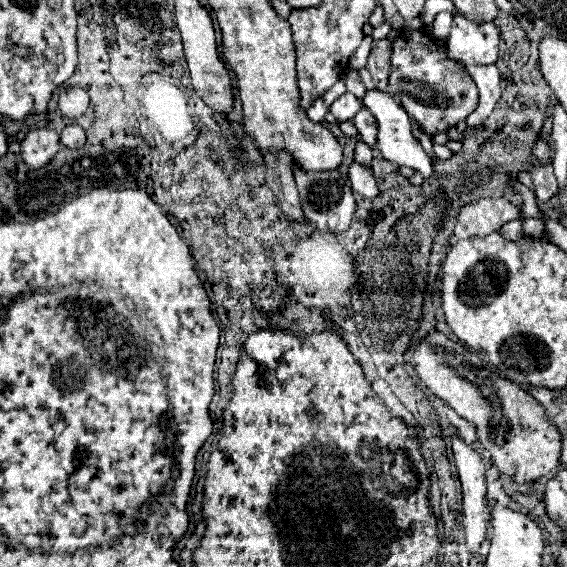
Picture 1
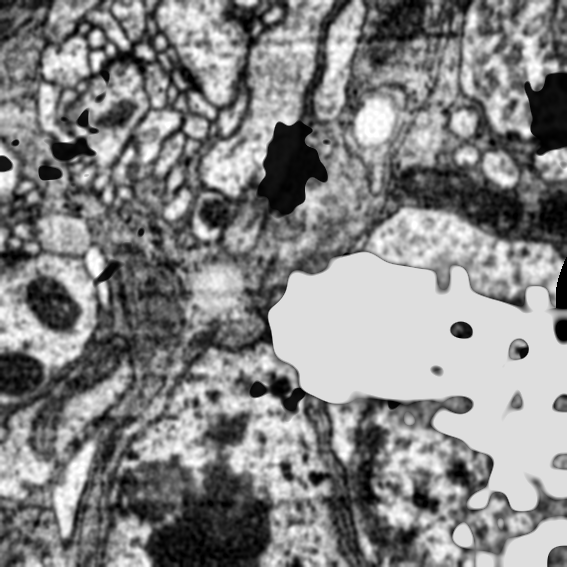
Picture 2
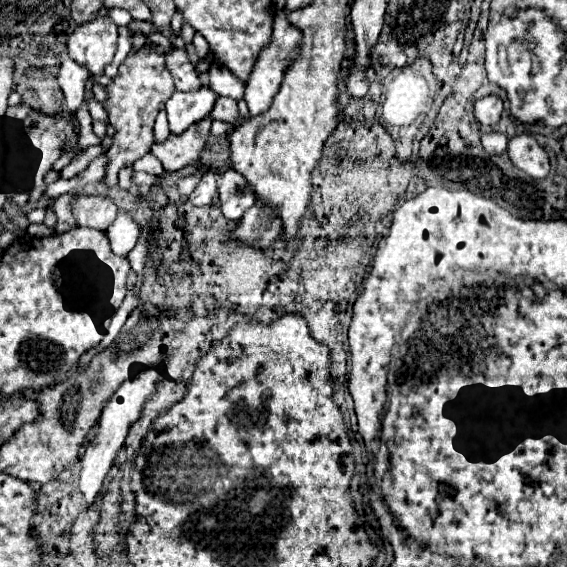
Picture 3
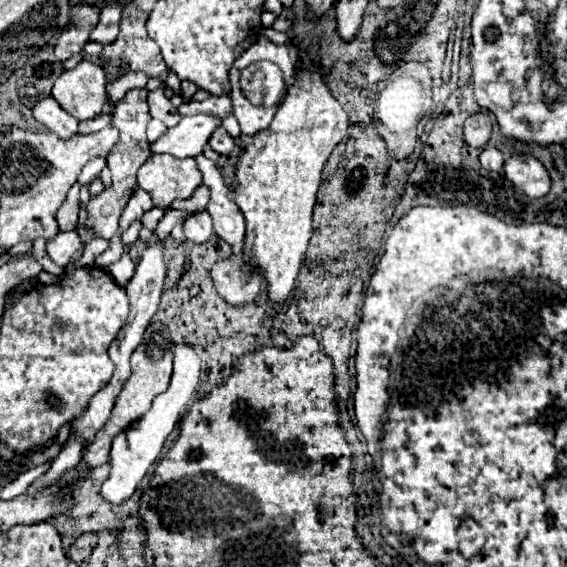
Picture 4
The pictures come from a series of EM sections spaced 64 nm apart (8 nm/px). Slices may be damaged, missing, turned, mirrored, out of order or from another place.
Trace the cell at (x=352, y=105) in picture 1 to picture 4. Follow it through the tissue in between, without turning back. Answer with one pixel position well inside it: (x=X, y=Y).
(x=222, y=142)

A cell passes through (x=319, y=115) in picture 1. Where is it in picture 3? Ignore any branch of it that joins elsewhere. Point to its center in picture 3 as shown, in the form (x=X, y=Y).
(x=265, y=81)

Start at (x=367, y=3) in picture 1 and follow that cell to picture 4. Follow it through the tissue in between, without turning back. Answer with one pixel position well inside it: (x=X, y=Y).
(x=211, y=17)

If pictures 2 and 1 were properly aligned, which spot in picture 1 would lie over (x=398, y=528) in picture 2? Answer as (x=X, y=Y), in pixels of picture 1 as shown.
(x=143, y=511)

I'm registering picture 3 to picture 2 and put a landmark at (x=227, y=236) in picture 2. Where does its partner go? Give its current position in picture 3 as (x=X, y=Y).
(x=253, y=218)

